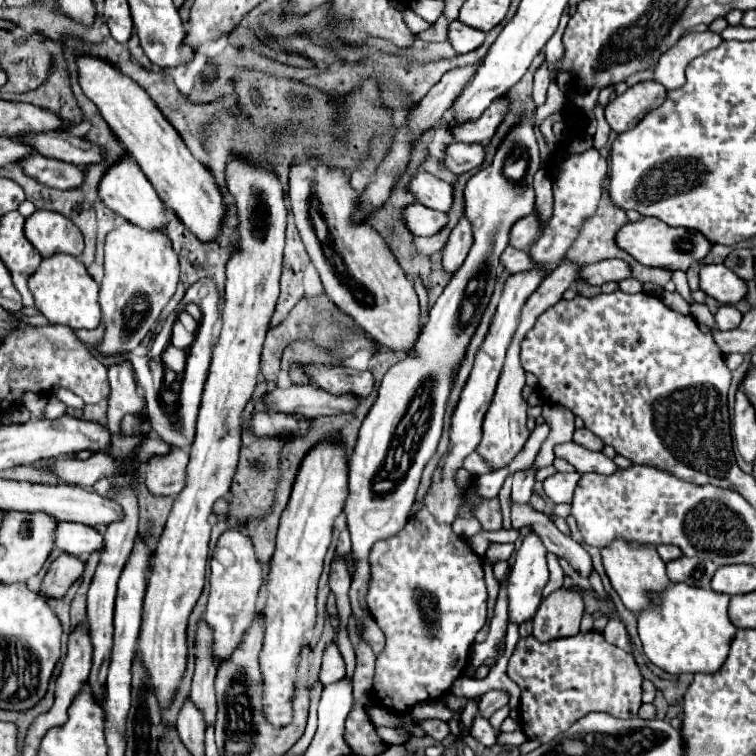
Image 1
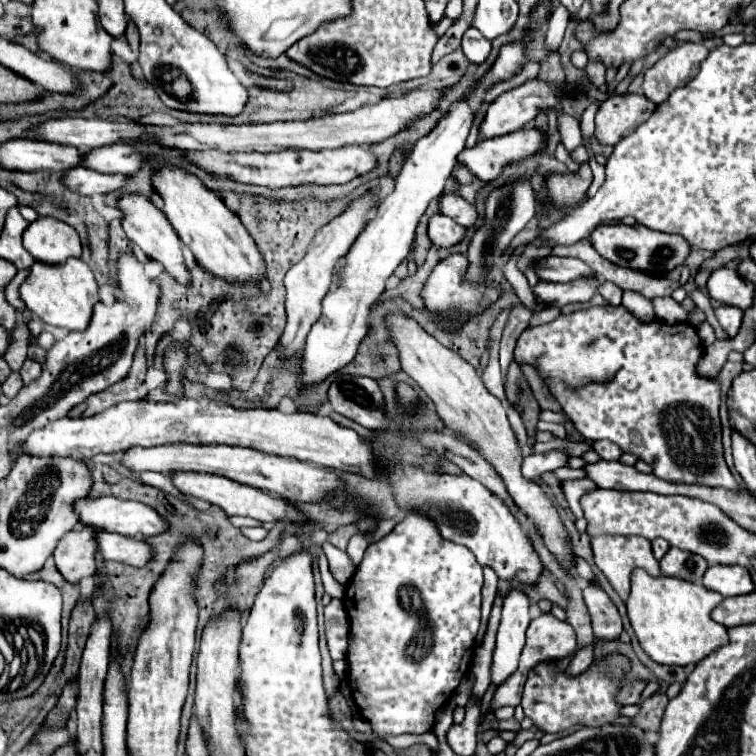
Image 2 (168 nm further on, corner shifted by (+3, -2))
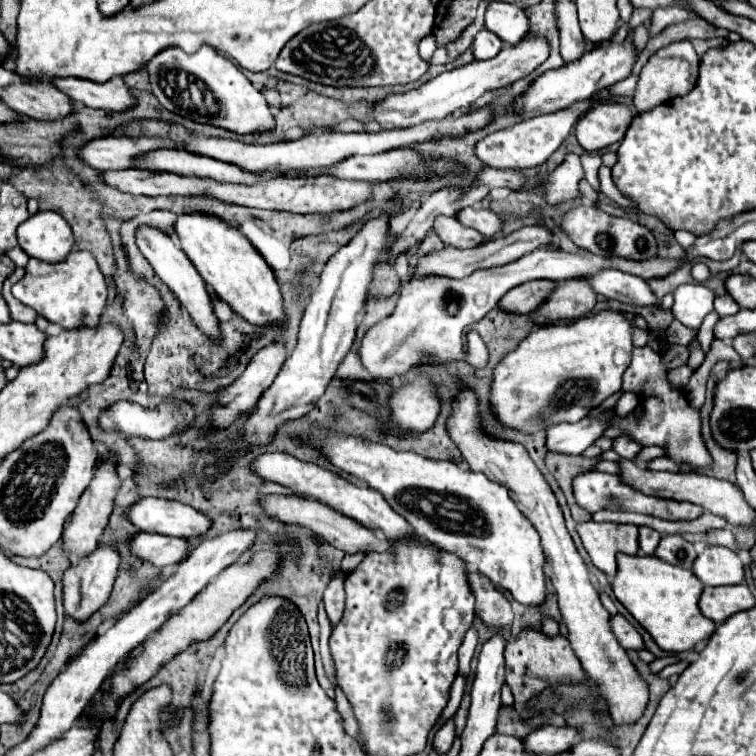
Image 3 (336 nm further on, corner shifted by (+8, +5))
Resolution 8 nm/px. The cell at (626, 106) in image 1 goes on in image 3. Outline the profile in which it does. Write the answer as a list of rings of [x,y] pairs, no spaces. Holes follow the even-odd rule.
[[[600,102],[576,124],[576,138],[588,152],[620,142],[632,122],[632,110],[622,102]]]

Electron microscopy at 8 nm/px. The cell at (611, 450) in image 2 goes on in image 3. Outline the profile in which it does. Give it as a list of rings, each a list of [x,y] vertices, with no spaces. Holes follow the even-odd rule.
[[[626,436],[614,438],[614,444],[612,444],[612,450],[614,450],[616,454],[620,454],[622,458],[628,458],[628,460],[634,460],[634,456],[638,454],[640,448],[642,448],[640,444],[636,444],[634,440],[630,440],[630,438],[626,438]]]

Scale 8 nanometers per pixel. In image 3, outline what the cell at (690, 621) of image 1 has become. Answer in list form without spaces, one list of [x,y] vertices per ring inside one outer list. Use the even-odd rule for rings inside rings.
[[[618,554],[618,572],[612,578],[612,590],[624,608],[636,618],[636,622],[654,638],[654,642],[666,652],[686,652],[698,642],[712,636],[716,624],[704,618],[698,608],[700,594],[704,590],[702,582],[692,570],[684,570],[646,554]]]

